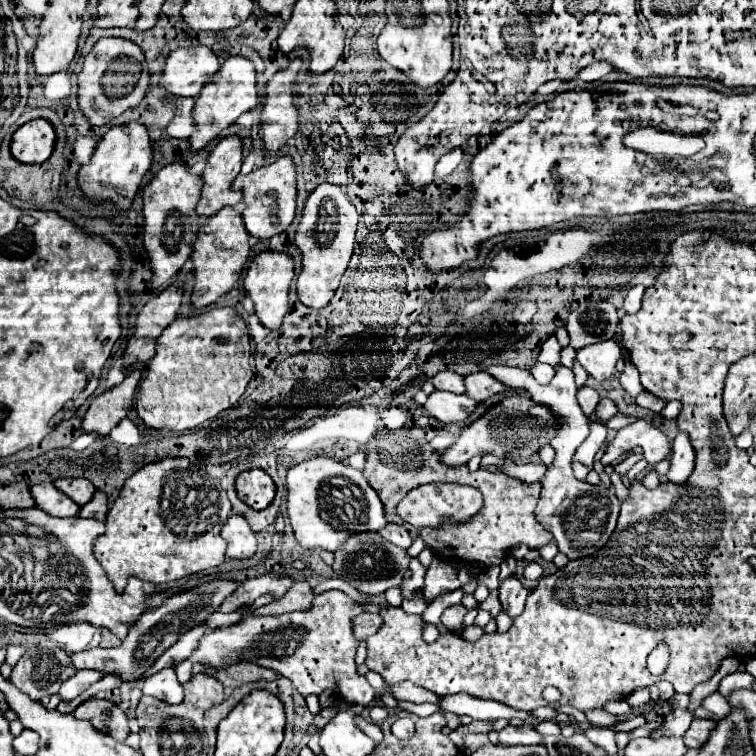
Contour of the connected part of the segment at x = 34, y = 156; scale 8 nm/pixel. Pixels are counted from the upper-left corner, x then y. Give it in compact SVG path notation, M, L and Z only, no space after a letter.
M47 119L21 125L11 141L11 153L21 163L43 163L55 149L55 129Z

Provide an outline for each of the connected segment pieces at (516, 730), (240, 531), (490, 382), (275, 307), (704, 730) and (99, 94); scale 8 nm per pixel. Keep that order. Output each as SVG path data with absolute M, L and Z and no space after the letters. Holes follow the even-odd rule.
M507 725L503 731L499 731L499 743L503 745L537 745L543 743L543 737L535 731L531 725Z
M231 515L221 527L221 535L227 541L227 557L247 559L257 551L257 539L249 523L241 515Z
M479 371L479 373L469 373L463 377L463 383L465 383L465 393L473 399L489 399L491 395L495 393L501 393L505 391L507 387L499 381L495 381L495 377L491 377L487 371Z
M271 249L259 251L249 263L243 287L255 303L255 313L257 313L259 321L271 331L279 329L285 313L289 311L289 285L291 285L293 275L295 275L293 257L283 251L271 251Z
M693 717L691 727L687 729L687 733L683 735L683 741L689 749L699 749L703 745L703 741L707 741L707 733L715 727L713 719L697 719Z
M103 37L95 43L95 47L91 49L91 53L85 57L85 63L83 63L83 69L79 73L79 79L77 79L77 85L79 85L79 105L81 105L81 111L87 115L89 123L91 125L105 125L109 123L113 117L121 115L125 109L129 107L135 107L141 103L141 99L145 97L147 93L147 81L149 81L149 71L147 71L147 59L145 59L145 53L143 49L133 43L133 41L127 41L127 39L121 39L121 37ZM121 57L131 57L135 61L139 61L143 65L143 71L141 71L141 77L139 77L139 83L135 83L133 91L129 95L123 95L123 97L109 97L105 95L105 89L101 85L101 79L109 67L111 61L115 59L121 59Z

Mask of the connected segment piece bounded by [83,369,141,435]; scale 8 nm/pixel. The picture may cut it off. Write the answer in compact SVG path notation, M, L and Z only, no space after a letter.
M135 369L125 377L123 383L97 395L83 417L83 429L97 431L99 435L109 435L109 431L121 419L125 419L133 409L135 389L139 385L139 379L141 379L141 371Z

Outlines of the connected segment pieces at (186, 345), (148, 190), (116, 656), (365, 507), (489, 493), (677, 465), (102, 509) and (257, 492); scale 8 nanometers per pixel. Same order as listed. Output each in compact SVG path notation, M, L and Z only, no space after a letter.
M223 305L223 307L213 307L201 315L175 317L173 323L169 323L163 335L159 337L157 353L147 363L147 377L139 385L139 395L137 395L139 417L145 421L147 427L155 427L155 429L181 431L203 425L207 419L217 417L221 411L233 407L241 399L253 377L249 357L251 357L251 339L249 339L247 323L243 321L243 317L237 313L235 307Z
M177 157L173 163L165 165L155 179L143 189L143 241L149 251L151 269L155 273L151 287L165 287L183 267L187 257L193 251L193 243L197 237L197 201L201 197L203 177L191 173L187 163Z
M215 577L211 581L205 581L193 589L175 593L167 597L159 607L147 609L141 613L141 617L135 621L131 627L129 635L123 639L119 647L103 649L103 647L93 647L85 649L79 653L71 655L73 667L75 669L103 669L103 673L119 673L125 681L127 679L137 679L141 677L153 661L163 655L185 631L205 625L205 621L219 609L219 605L239 587L239 581L229 581L225 577Z
M329 457L303 461L287 471L287 513L303 549L333 551L355 531L379 531L387 525L383 503L363 473Z
M447 465L441 467L441 477L443 483L461 483L461 485L471 485L483 493L483 507L479 509L477 515L469 521L469 525L443 525L441 529L435 527L413 527L411 537L421 535L425 539L425 545L437 553L445 555L449 559L457 559L463 563L475 561L481 567L489 565L499 565L499 561L507 555L499 555L503 551L509 551L511 547L523 543L527 547L543 547L547 545L553 535L547 533L537 517L535 517L535 507L539 501L539 483L523 483L517 479L511 479L503 475L501 471L489 473L485 469L479 469L475 473L469 473L467 467L463 469L447 469Z
M683 431L677 433L673 447L671 447L669 461L671 461L671 467L669 467L667 479L671 483L677 483L677 485L687 483L689 475L695 469L695 449L693 449L687 433L683 433Z
M97 491L97 493L93 495L93 499L91 499L87 505L81 507L79 517L91 517L91 519L103 521L105 515L107 515L107 509L109 509L109 505L107 505L107 497L105 497L101 491Z
M261 469L243 471L235 481L235 489L239 499L253 509L265 509L275 497L275 483Z

